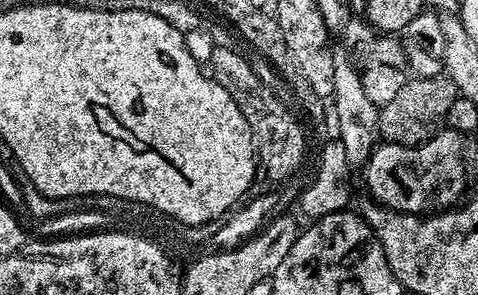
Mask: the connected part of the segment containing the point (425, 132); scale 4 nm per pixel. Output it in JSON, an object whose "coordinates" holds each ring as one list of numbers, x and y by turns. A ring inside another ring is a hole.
{"coordinates":[[441,74,434,78,412,78,402,86,390,102,379,109,378,136,381,141,390,144,401,144,407,148,414,148,425,144,437,132,445,127,450,106,454,106,457,98,454,82,447,75]]}

